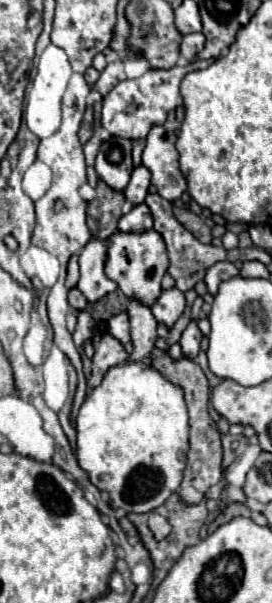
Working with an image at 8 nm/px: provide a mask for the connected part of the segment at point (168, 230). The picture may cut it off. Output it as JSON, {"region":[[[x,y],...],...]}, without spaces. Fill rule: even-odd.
{"region":[[[148,193],[146,201],[144,201],[150,209],[152,209],[152,217],[154,217],[154,229],[164,237],[166,247],[168,247],[168,257],[170,257],[170,267],[168,273],[174,277],[176,287],[180,291],[188,291],[196,285],[196,281],[204,279],[208,267],[212,267],[218,261],[226,259],[226,249],[224,247],[214,247],[214,245],[204,245],[200,243],[190,231],[186,231],[174,217],[172,213],[172,205],[170,201],[166,201],[164,197],[160,197],[158,193]],[[188,259],[188,261],[186,261]]]}

